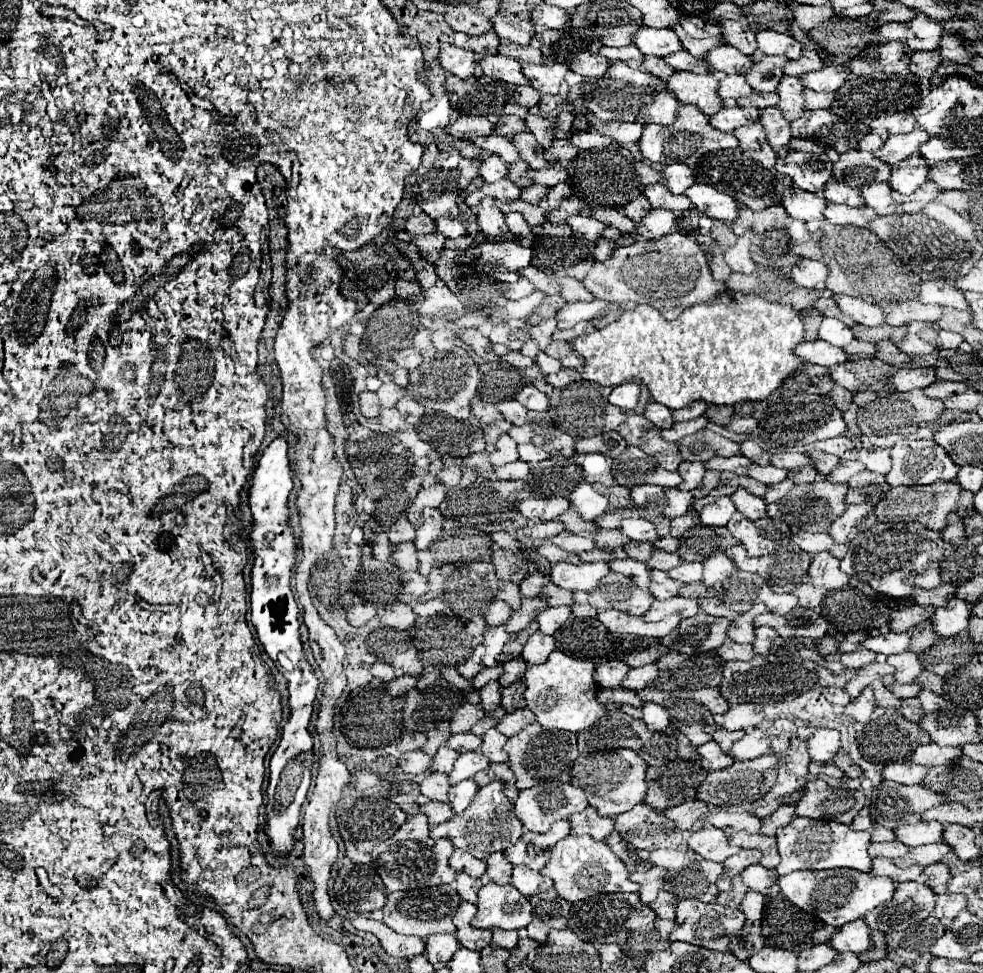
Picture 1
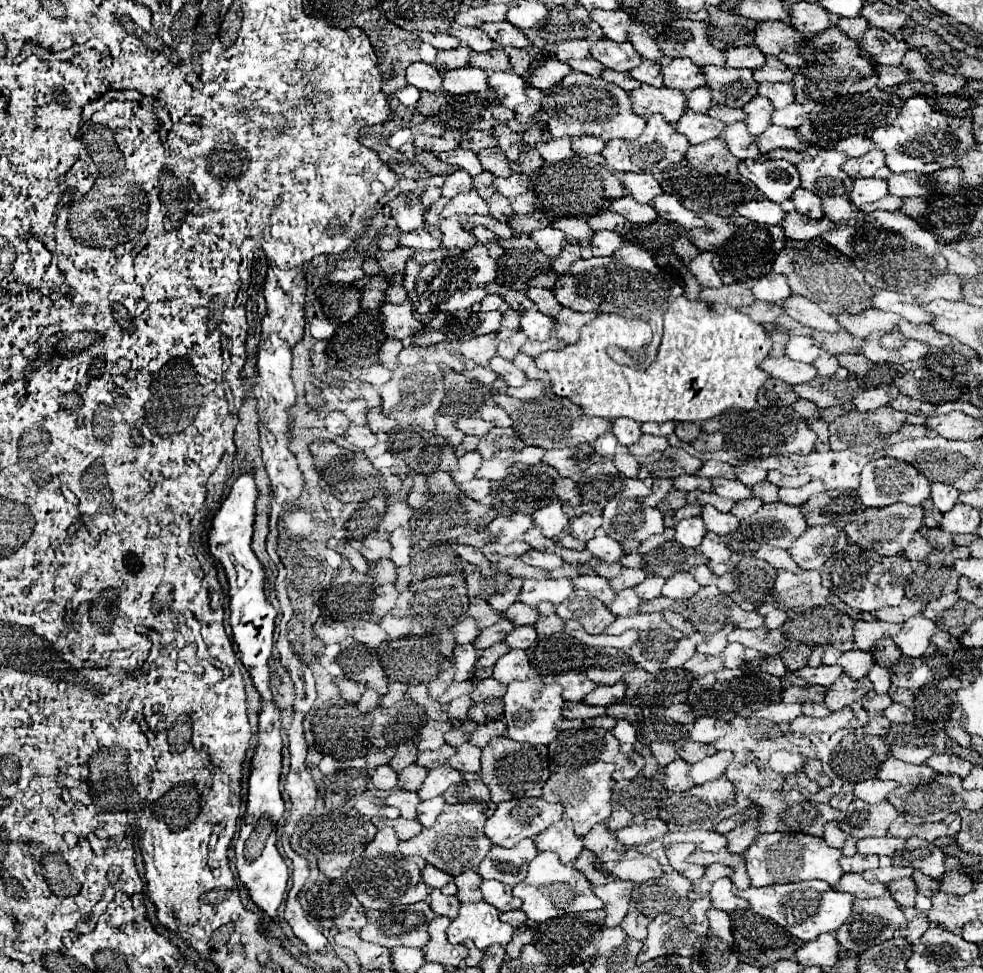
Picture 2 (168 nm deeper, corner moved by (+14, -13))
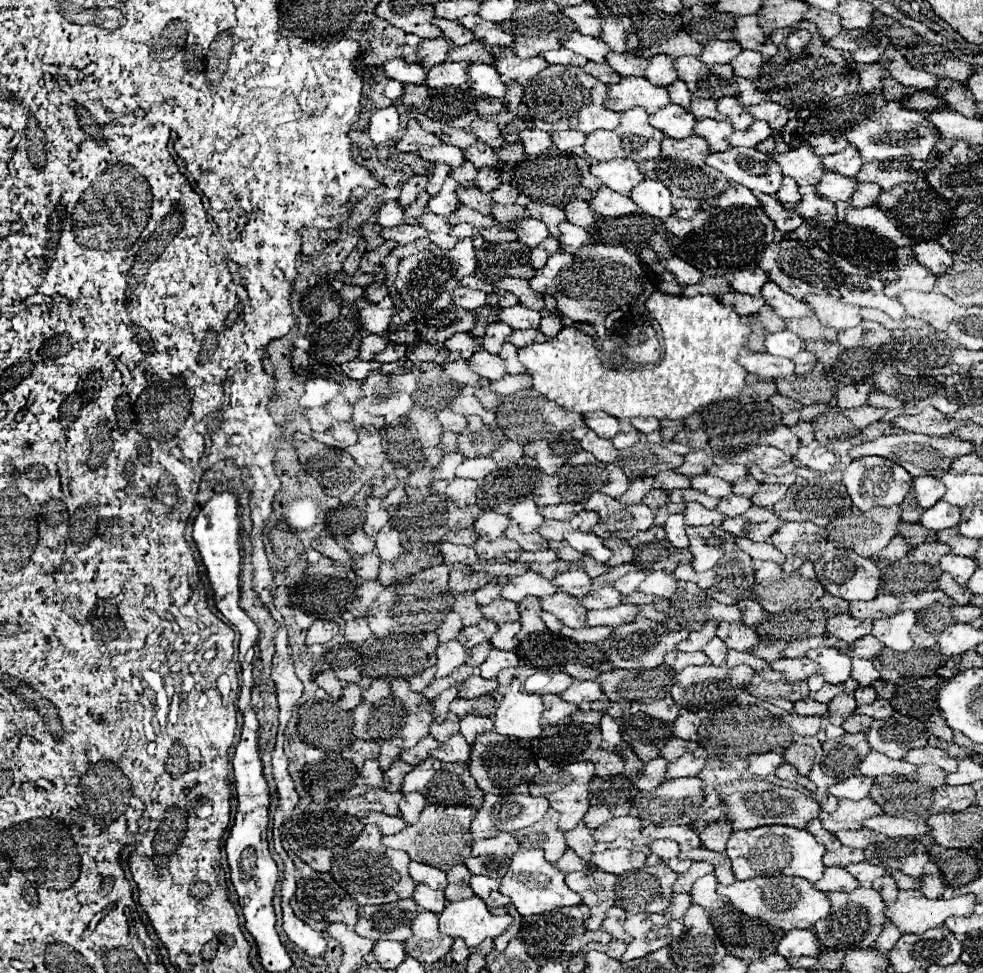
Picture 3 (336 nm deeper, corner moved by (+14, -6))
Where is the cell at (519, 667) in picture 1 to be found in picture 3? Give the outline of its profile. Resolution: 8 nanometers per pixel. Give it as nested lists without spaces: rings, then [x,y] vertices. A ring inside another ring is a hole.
[[[472,675],[470,679],[466,679],[460,687],[458,687],[458,697],[464,699],[476,699],[480,695],[486,695],[490,691],[494,691],[498,687],[496,679],[482,679],[480,675]]]

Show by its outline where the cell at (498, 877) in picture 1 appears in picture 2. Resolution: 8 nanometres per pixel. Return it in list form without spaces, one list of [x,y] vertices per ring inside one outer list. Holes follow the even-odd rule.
[[[474,868],[458,874],[454,880],[456,880],[456,884],[458,884],[458,894],[456,894],[456,898],[458,898],[460,902],[480,902],[480,900],[482,900],[482,892],[480,892],[482,878],[480,878],[480,874],[478,874]]]

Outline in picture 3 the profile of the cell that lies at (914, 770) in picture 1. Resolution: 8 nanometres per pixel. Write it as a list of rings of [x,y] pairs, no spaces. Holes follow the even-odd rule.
[[[856,775],[856,777],[850,777],[850,779],[844,779],[836,785],[830,785],[828,787],[828,793],[834,795],[836,799],[852,799],[852,801],[858,801],[858,799],[864,799],[868,797],[868,791],[872,787],[874,779],[868,779],[864,775]]]

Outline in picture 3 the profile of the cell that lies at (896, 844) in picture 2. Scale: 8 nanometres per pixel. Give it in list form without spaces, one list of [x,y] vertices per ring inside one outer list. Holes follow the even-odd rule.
[[[856,829],[856,831],[834,831],[834,837],[848,847],[858,847],[864,849],[868,845],[872,845],[878,839],[878,833],[868,831],[868,829]]]

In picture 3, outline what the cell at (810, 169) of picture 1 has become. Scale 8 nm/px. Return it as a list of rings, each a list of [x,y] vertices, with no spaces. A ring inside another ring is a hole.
[[[748,147],[728,149],[724,153],[710,153],[706,165],[718,169],[726,179],[736,181],[750,191],[776,195],[782,183],[780,169],[772,163],[772,157]]]

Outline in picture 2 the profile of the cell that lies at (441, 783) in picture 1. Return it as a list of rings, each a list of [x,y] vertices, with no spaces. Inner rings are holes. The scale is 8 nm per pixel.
[[[396,790],[390,796],[384,798],[386,804],[392,804],[396,808],[400,808],[400,814],[404,818],[416,818],[418,814],[418,804],[420,804],[420,796],[416,792],[406,792],[406,790]]]

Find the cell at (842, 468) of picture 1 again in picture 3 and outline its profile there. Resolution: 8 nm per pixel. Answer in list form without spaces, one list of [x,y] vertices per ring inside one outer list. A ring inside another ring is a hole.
[[[760,485],[758,491],[750,497],[752,505],[758,505],[758,507],[772,507],[774,503],[778,503],[784,495],[786,495],[788,487],[784,485]]]

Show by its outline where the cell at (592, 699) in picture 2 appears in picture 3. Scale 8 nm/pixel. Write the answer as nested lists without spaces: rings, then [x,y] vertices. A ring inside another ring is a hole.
[[[574,681],[568,691],[562,691],[560,697],[568,703],[576,703],[576,705],[582,705],[582,703],[588,703],[588,701],[598,701],[598,699],[604,699],[604,693],[600,691],[600,683],[598,681]]]

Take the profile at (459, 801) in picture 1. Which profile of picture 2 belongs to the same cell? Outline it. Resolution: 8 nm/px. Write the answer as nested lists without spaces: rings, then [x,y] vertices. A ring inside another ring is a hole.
[[[440,796],[440,798],[432,798],[432,800],[426,800],[426,802],[420,802],[418,806],[418,820],[424,828],[432,828],[438,820],[438,816],[442,814],[442,810],[446,808],[446,800]]]

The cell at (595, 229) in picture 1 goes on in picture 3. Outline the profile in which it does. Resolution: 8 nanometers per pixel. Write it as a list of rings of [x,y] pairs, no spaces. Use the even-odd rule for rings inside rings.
[[[524,217],[516,227],[514,233],[518,235],[518,241],[528,245],[528,247],[536,247],[542,243],[542,239],[548,237],[548,229],[542,221],[532,219],[532,217]]]

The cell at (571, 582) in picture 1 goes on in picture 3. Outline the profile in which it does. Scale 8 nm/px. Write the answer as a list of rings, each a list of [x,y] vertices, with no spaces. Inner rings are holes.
[[[526,571],[524,575],[510,577],[506,581],[506,585],[500,591],[500,597],[508,599],[508,601],[514,601],[514,603],[520,603],[526,595],[542,599],[542,597],[548,597],[552,593],[556,593],[556,585],[552,581],[540,577],[534,571]]]

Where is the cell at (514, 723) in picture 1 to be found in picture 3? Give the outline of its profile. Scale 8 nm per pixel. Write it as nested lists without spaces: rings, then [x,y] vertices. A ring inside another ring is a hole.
[[[466,715],[460,719],[460,733],[464,735],[466,743],[472,745],[478,733],[492,731],[492,719],[490,717],[480,717],[480,715]]]

